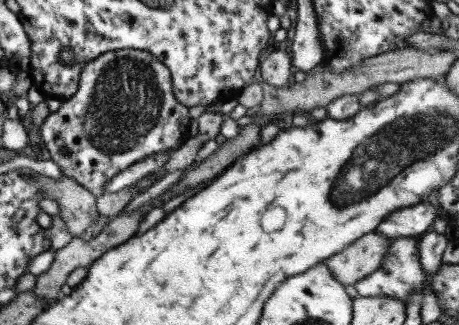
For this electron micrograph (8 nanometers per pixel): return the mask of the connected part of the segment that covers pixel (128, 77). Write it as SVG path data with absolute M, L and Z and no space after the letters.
M123 49L101 54L79 65L77 89L72 96L61 100L56 112L49 113L40 124L40 153L50 158L63 176L89 190L94 198L104 194L104 183L114 174L138 160L157 152L176 150L188 138L187 107L172 94L168 68L144 50Z

